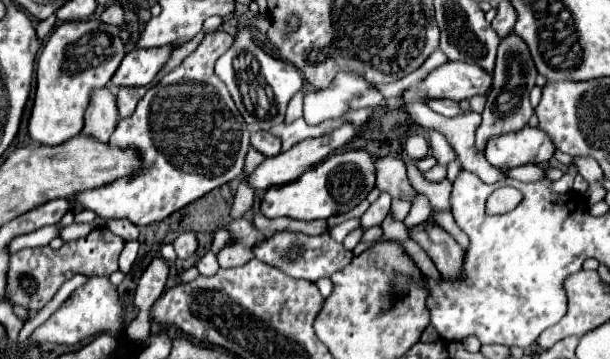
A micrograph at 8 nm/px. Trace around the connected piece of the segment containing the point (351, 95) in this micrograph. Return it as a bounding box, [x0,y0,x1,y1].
[303,72,383,126]

